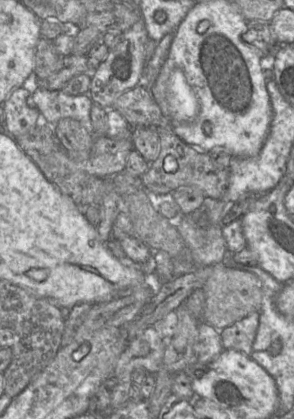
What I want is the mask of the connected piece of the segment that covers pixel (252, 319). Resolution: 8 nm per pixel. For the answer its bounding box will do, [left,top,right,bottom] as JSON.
[220,311,260,356]

